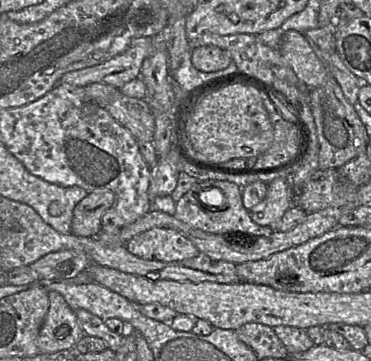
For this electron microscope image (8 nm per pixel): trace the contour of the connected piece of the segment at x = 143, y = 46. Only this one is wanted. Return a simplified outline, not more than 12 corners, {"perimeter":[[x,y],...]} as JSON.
{"perimeter":[[139,37],[99,65],[68,72],[59,83],[120,89],[140,77],[152,37]]}

